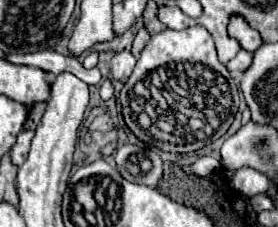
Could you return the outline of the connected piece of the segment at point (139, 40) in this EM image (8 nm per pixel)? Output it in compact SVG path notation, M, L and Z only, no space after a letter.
M140 28L138 32L136 32L136 36L134 36L134 46L132 46L132 54L138 58L140 56L140 52L144 50L144 46L148 44L148 40L150 40L150 34L146 32L146 28Z

